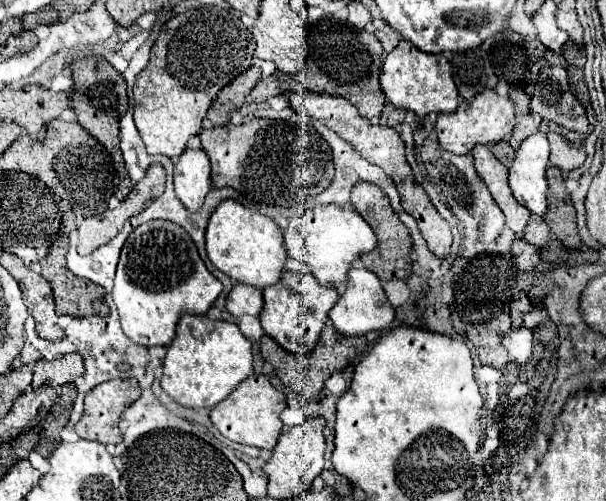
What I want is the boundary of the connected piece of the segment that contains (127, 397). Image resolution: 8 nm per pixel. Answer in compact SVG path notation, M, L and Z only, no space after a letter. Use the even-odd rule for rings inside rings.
M114 379L114 381L106 381L102 385L96 385L84 401L84 415L82 419L76 423L76 433L82 439L90 439L90 441L100 441L104 445L108 443L120 443L122 441L122 433L118 429L118 421L122 411L126 409L126 405L132 405L136 399L140 397L140 387L136 379Z

